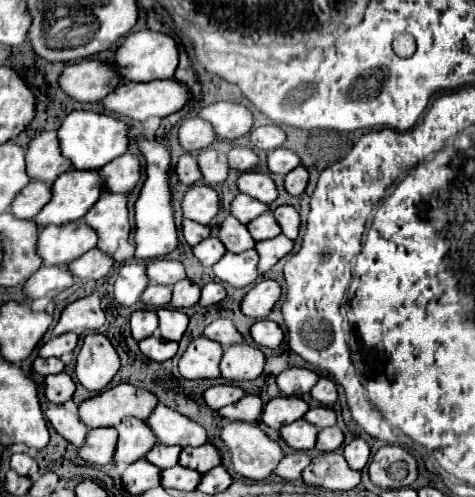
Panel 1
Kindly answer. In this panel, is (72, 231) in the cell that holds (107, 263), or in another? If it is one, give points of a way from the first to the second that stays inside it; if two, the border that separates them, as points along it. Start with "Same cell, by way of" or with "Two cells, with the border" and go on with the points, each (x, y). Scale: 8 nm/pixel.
Two cells, with the border (68, 265), (71, 262), (74, 262), (77, 258), (83, 257), (83, 254), (86, 254), (89, 250), (92, 250), (93, 248), (97, 247)

